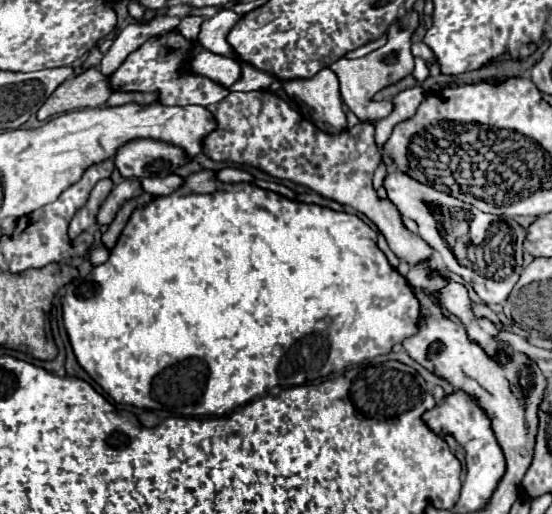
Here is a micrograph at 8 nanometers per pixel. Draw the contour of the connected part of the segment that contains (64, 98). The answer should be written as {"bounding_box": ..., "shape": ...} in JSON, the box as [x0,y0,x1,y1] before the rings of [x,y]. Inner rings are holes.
{"bounding_box":[37,68,111,120],"shape":[[[87,68],[85,72],[65,80],[51,96],[49,100],[39,108],[37,118],[47,120],[55,114],[79,110],[79,108],[97,108],[105,104],[109,98],[111,88],[107,82],[107,76],[103,76],[97,68]]]}

